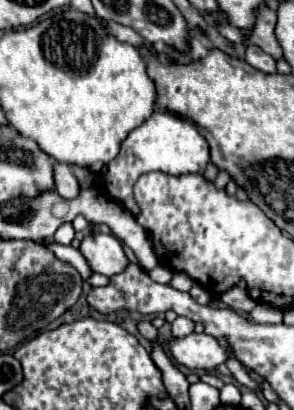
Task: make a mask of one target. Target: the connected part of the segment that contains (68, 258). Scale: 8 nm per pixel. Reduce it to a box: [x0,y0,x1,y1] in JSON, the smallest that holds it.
[51,244,93,278]

